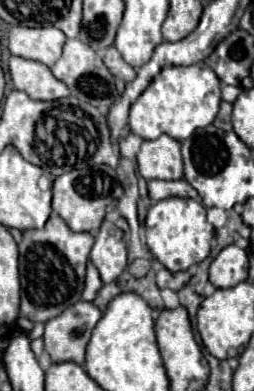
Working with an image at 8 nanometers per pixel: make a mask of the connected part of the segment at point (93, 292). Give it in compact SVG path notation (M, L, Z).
M88 264L86 288L84 288L84 292L82 292L82 300L94 302L96 296L98 296L98 292L100 292L100 288L102 288L102 280L100 280L100 276L98 276L98 270L96 270L92 264Z

